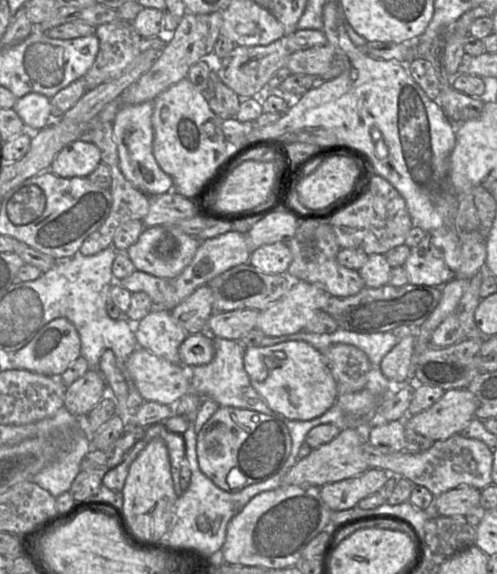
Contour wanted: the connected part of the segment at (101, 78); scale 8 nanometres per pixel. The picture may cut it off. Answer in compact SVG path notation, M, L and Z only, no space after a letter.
M122 20L98 25L95 27L94 34L99 40L99 51L93 65L84 76L87 90L116 79L140 54L149 49L161 51L165 45L165 40L162 37L144 38L136 31L132 22Z

